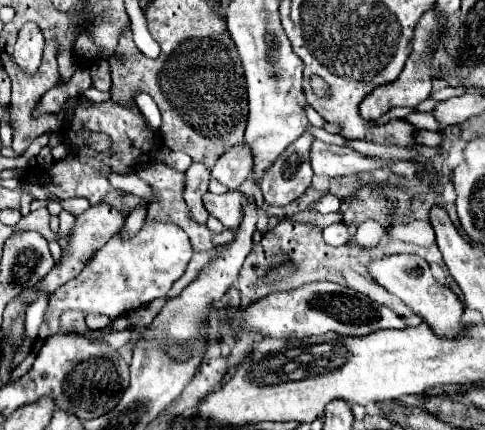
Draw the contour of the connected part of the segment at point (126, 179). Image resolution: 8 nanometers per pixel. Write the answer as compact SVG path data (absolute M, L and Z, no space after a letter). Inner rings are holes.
M112 174L110 176L110 182L114 188L122 188L124 192L130 192L130 194L138 194L142 198L146 198L148 202L154 202L154 192L152 192L152 186L146 184L142 178L138 178L136 174L128 174L128 176L120 176L120 174Z

